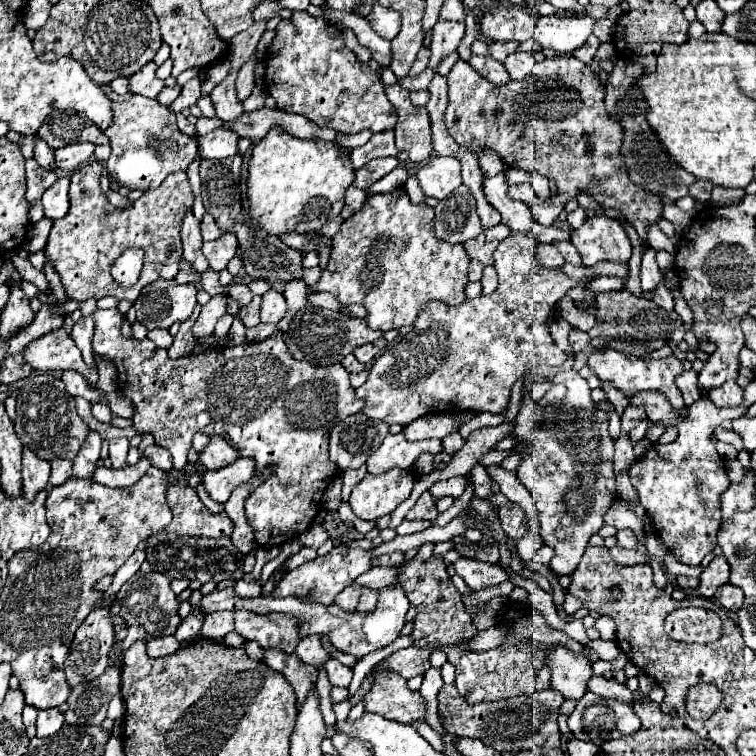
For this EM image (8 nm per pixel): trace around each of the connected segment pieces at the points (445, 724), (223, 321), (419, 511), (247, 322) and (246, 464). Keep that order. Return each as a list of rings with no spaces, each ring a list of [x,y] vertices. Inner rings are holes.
[[[444,684],[438,692],[438,716],[442,728],[452,738],[476,738],[498,752],[518,752],[526,748],[558,748],[562,734],[558,730],[558,714],[564,696],[558,690],[536,690],[530,696],[514,696],[508,700],[468,704],[460,698],[454,684]]]
[[[224,314],[220,320],[218,320],[218,324],[216,324],[216,330],[214,330],[214,336],[220,340],[220,338],[224,338],[226,334],[228,334],[228,330],[230,330],[230,326],[232,326],[232,322],[234,322],[234,318],[230,316],[230,314]]]
[[[424,492],[418,502],[408,510],[406,520],[436,520],[438,510],[434,504],[434,498],[430,496],[430,492]]]
[[[254,296],[252,302],[250,302],[248,306],[244,306],[244,308],[236,314],[236,318],[242,320],[242,324],[244,324],[246,328],[252,328],[252,326],[260,324],[260,302],[262,302],[262,296]]]
[[[238,458],[236,462],[220,468],[220,470],[206,470],[202,474],[202,482],[206,492],[216,502],[228,502],[232,490],[250,480],[254,474],[254,460],[252,458]]]

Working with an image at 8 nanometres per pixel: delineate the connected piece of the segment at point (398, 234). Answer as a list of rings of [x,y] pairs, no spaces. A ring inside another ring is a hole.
[[[394,188],[392,192],[386,192],[386,194],[370,194],[366,196],[366,202],[362,204],[362,208],[352,214],[348,220],[342,222],[338,234],[334,234],[332,238],[332,246],[330,246],[330,262],[328,262],[328,268],[324,270],[322,274],[322,280],[318,284],[318,290],[322,292],[330,292],[334,298],[338,298],[340,304],[364,304],[366,310],[368,310],[368,316],[366,316],[366,322],[370,328],[376,328],[376,330],[392,330],[392,328],[402,328],[402,326],[410,326],[414,322],[414,318],[418,316],[418,310],[422,304],[430,302],[430,300],[438,300],[438,302],[444,302],[448,306],[456,306],[456,304],[462,304],[466,300],[466,294],[464,294],[464,286],[468,284],[468,278],[466,278],[466,272],[468,272],[468,264],[470,264],[470,256],[466,254],[464,246],[462,244],[448,244],[448,242],[442,242],[434,236],[434,208],[426,206],[426,204],[418,204],[414,206],[410,200],[408,200],[408,192],[406,188]]]

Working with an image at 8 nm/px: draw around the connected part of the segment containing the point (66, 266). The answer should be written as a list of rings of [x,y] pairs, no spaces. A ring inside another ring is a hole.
[[[94,160],[90,164],[80,166],[70,176],[72,200],[70,212],[66,218],[56,220],[48,244],[44,248],[46,258],[54,262],[56,272],[60,274],[62,286],[70,300],[86,300],[86,298],[102,298],[114,296],[118,300],[134,302],[144,286],[158,278],[174,278],[180,270],[182,260],[182,240],[180,226],[182,218],[194,206],[192,186],[188,182],[186,172],[170,174],[158,188],[146,190],[136,202],[128,208],[116,208],[108,202],[104,192],[100,190],[100,162]],[[130,246],[144,248],[144,268],[136,286],[122,288],[112,276],[110,268],[116,258]]]

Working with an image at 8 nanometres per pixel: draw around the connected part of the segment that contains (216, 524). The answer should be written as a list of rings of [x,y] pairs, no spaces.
[[[170,486],[166,492],[166,500],[174,514],[174,520],[170,522],[168,530],[184,536],[210,536],[210,538],[232,534],[232,520],[228,518],[228,514],[226,512],[212,514],[202,504],[194,488]]]

